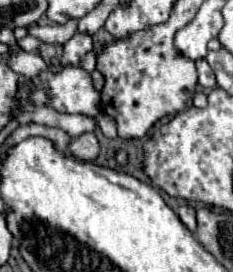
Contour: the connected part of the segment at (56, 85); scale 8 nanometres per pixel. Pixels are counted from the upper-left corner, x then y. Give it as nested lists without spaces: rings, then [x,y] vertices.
[[[64,67],[60,73],[48,73],[44,87],[50,91],[48,105],[60,113],[72,115],[90,115],[100,113],[100,93],[94,91],[90,75],[80,67]]]

